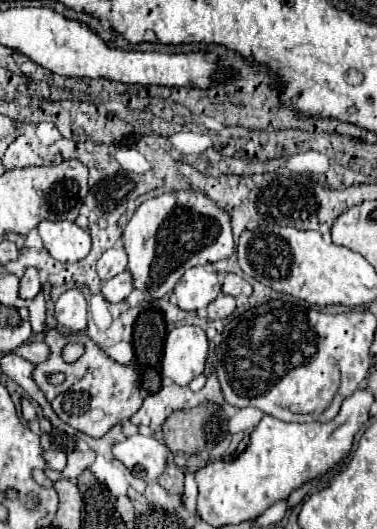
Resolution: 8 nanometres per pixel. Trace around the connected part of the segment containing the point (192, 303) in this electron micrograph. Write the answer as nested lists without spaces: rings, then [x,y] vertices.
[[[196,266],[190,268],[174,288],[174,296],[182,310],[194,312],[206,308],[220,294],[220,282],[212,268]]]

